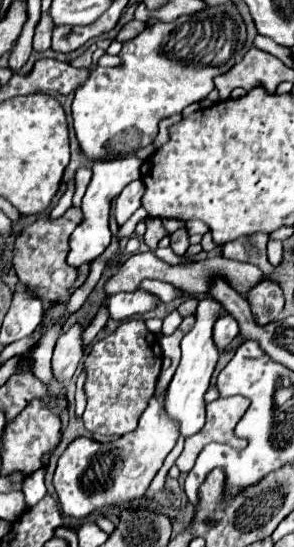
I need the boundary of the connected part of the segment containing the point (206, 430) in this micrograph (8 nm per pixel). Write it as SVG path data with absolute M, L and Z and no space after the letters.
M243 396L217 398L215 402L207 404L207 422L201 432L185 440L185 448L177 458L177 468L181 472L189 472L195 466L197 454L203 450L203 446L211 442L219 442L219 444L233 446L235 450L243 450L245 440L235 438L233 428L247 408L249 408L249 400Z

